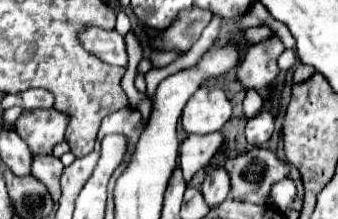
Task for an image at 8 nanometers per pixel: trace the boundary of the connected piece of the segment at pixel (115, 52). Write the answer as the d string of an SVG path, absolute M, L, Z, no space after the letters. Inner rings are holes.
M88 27L80 33L80 41L86 51L94 53L108 65L126 65L126 43L116 31L104 31L100 27Z

